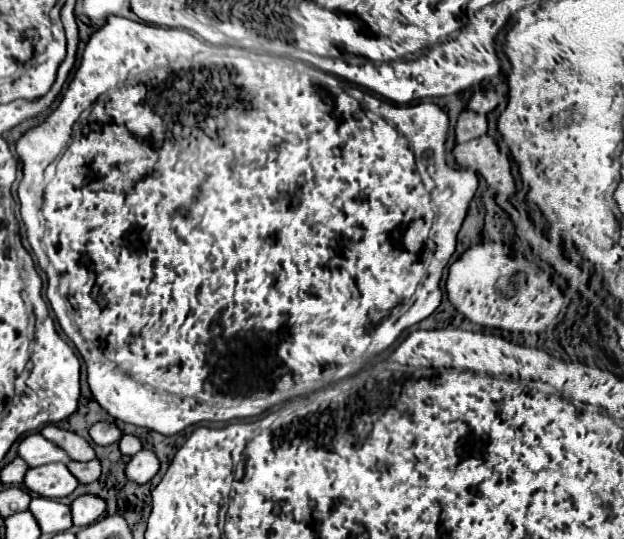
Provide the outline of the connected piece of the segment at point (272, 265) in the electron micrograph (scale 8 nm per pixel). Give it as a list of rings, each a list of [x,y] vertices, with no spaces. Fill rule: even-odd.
[[[110,16],[106,24],[90,36],[82,64],[74,72],[58,108],[50,112],[44,124],[28,130],[16,142],[16,154],[22,162],[18,200],[26,224],[26,238],[38,266],[48,276],[48,302],[72,304],[72,322],[68,321],[68,305],[52,310],[62,332],[88,364],[88,384],[94,400],[116,420],[172,436],[200,422],[228,422],[260,416],[276,404],[316,392],[358,372],[366,358],[380,354],[396,342],[406,328],[428,318],[442,300],[438,288],[442,270],[454,254],[456,234],[478,188],[476,172],[452,170],[446,164],[446,140],[448,116],[432,102],[396,106],[352,88],[346,82],[344,88],[340,88],[340,84],[332,84],[330,74],[306,66],[300,60],[252,54],[242,48],[212,46],[200,40],[194,44],[192,36],[184,30]],[[52,163],[57,163],[54,176],[46,179],[44,172]]]

